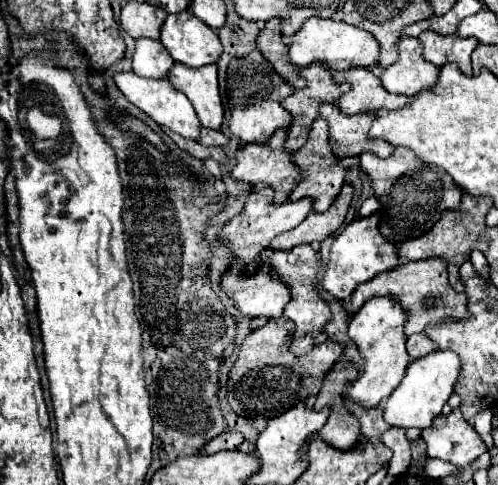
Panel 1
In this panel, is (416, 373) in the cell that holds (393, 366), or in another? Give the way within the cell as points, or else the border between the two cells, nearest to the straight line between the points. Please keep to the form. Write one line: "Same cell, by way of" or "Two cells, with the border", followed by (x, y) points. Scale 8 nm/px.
Two cells, with the border (382, 405), (384, 399), (389, 398), (393, 390), (399, 386), (412, 360)

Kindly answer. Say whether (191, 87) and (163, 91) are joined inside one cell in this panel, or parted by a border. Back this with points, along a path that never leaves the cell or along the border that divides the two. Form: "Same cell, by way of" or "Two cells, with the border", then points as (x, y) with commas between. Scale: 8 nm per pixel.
Two cells, with the border (167, 77), (167, 80), (179, 92), (183, 92), (187, 96), (199, 117), (202, 127)

